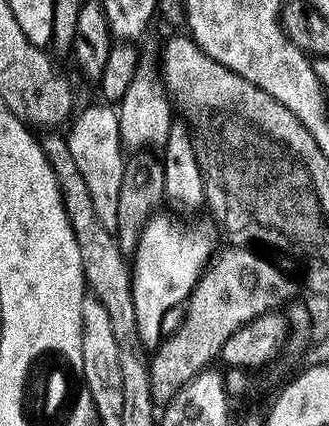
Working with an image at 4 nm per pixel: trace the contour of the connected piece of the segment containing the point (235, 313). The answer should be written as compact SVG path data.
M250 248L226 249L212 257L199 278L187 298L179 327L171 335L168 333L150 355L149 386L157 404L171 402L189 380L208 369L214 363L211 361L219 358L221 348L225 348L225 340L229 340L237 328L257 316L278 311L282 302L292 301L296 283L274 262Z

